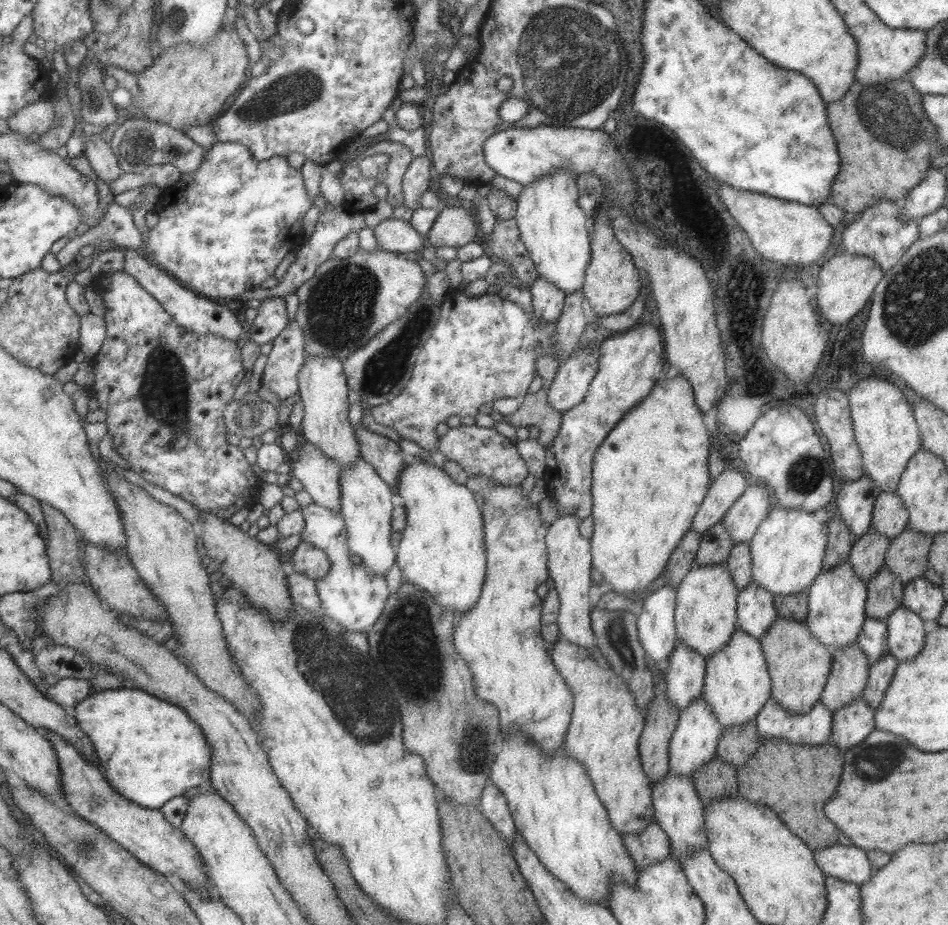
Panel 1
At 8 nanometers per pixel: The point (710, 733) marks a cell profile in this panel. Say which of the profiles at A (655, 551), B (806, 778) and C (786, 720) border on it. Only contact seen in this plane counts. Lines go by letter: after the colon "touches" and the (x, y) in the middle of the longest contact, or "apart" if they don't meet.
A: apart
B: apart
C: apart

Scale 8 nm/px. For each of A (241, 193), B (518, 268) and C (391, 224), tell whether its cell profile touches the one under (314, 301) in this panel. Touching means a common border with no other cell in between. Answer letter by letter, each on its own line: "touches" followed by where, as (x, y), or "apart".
A: apart
B: apart
C: touches (388, 250)

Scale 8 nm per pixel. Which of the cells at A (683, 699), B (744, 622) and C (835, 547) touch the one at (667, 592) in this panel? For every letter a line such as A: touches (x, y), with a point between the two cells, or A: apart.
A: touches (670, 653)
B: apart
C: apart

